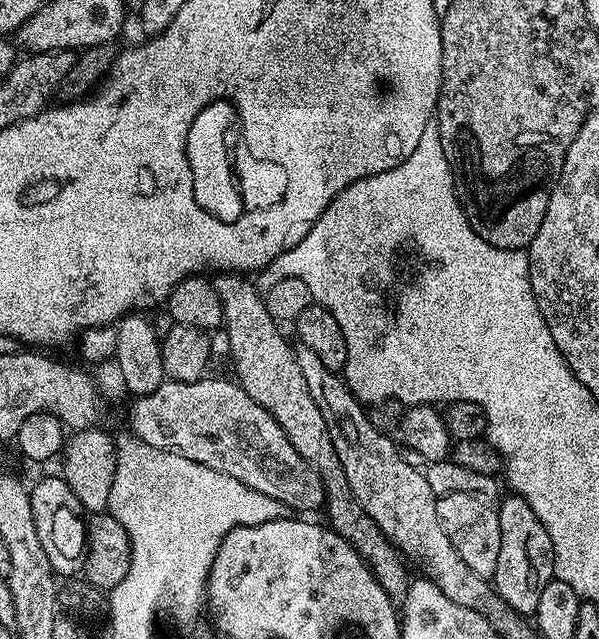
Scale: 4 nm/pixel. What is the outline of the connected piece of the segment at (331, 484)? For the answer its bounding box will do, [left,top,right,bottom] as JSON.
[212,272,411,600]

